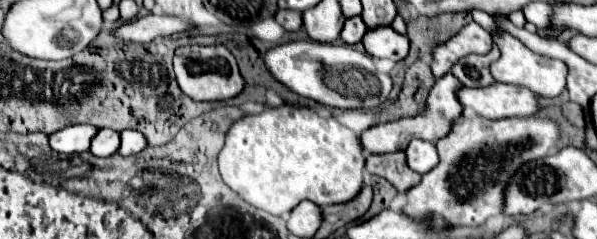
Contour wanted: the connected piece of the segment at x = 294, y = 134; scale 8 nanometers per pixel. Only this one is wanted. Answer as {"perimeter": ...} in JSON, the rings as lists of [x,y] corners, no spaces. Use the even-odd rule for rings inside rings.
{"perimeter":[[[279,105],[265,107],[257,115],[245,115],[237,119],[227,135],[225,145],[219,153],[219,173],[223,181],[247,203],[257,209],[263,209],[271,215],[283,215],[295,209],[297,203],[309,199],[321,207],[331,203],[351,201],[363,185],[363,165],[365,157],[357,135],[335,121],[333,117],[319,117],[313,109],[301,105]]]}

